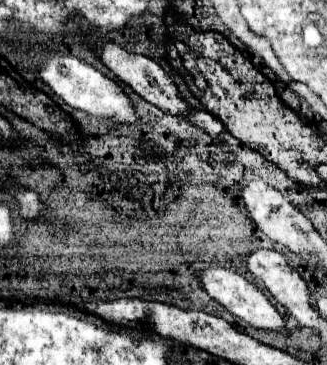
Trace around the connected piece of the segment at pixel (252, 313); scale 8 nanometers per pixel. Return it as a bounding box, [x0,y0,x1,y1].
[199,267,287,333]

